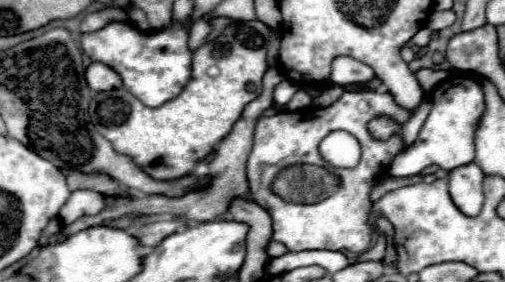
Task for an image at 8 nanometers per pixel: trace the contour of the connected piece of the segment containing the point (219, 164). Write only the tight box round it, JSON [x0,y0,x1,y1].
[63,67,285,235]

